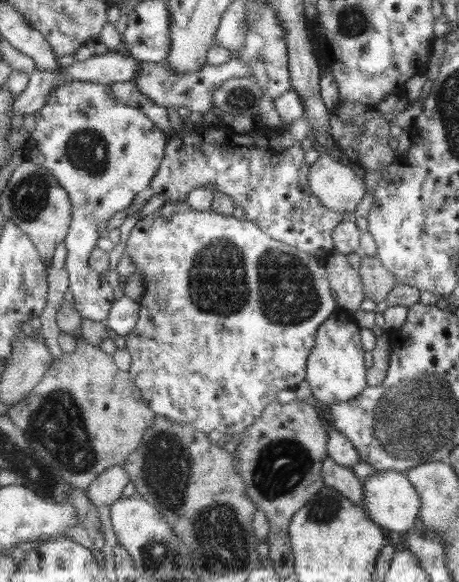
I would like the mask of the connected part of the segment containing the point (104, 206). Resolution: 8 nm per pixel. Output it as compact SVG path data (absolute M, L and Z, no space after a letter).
M65 80L49 94L45 108L37 111L37 128L26 142L29 161L38 163L54 172L63 189L71 196L74 217L65 246L67 257L65 269L69 274L70 291L74 306L83 319L105 322L115 301L113 279L90 267L91 253L97 248L99 230L97 225L108 222L115 212L129 208L135 198L151 188L156 173L163 164L168 138L166 134L138 108L131 108L118 99L111 84L85 82L84 80Z

